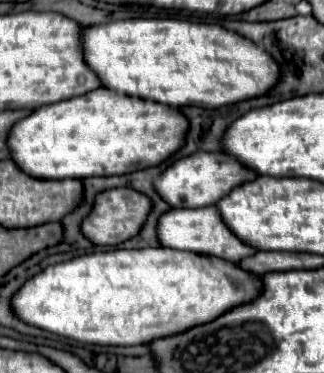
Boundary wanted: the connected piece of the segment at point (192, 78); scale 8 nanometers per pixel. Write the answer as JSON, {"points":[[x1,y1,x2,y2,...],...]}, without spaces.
{"points":[[159,18,115,20,107,24,85,26,81,30,79,42,85,64,97,74,103,88,151,102,161,102,167,106,217,108,241,102,245,98,261,96,279,80,279,70,273,64,273,58,261,46,217,24,197,24,187,20,159,20]]}

